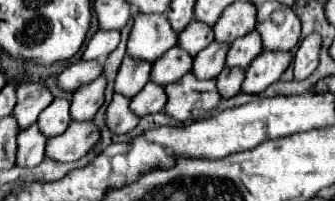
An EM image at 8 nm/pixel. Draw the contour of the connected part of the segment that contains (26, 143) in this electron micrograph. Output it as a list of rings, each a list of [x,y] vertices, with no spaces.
[[[36,124],[18,134],[18,150],[16,150],[16,166],[20,168],[36,168],[44,160],[46,138],[36,130]]]

